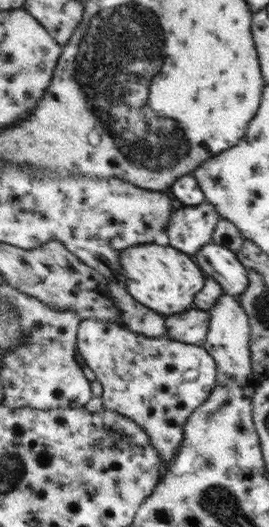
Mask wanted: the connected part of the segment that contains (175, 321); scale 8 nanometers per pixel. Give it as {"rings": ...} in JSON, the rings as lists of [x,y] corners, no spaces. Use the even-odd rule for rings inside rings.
{"rings":[[[192,306],[184,312],[165,316],[164,324],[167,335],[174,340],[202,346],[208,336],[209,314]]]}

